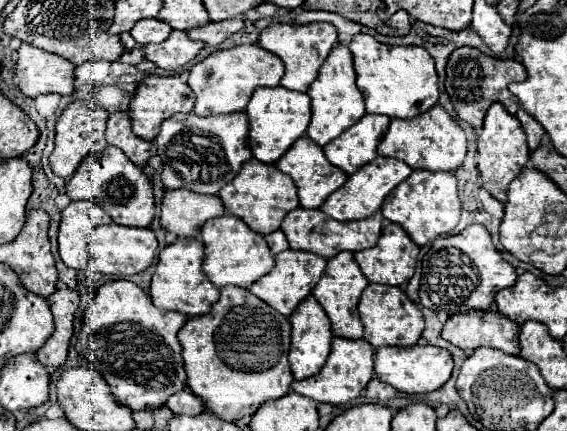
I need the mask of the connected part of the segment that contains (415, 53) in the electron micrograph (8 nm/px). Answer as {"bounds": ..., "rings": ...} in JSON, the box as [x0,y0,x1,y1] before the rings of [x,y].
{"bounds":[348,34,438,120],"rings":[[[356,34],[348,48],[354,54],[356,86],[366,100],[366,112],[406,120],[428,112],[438,102],[438,76],[434,70],[434,58],[426,48],[388,46],[368,34]]]}

